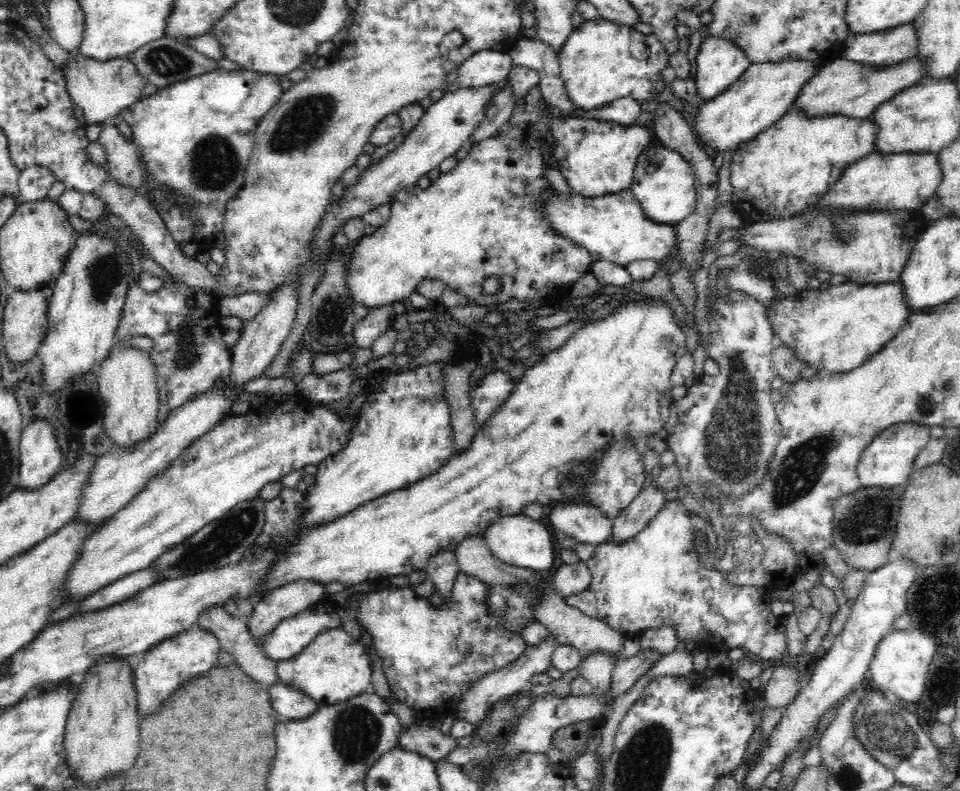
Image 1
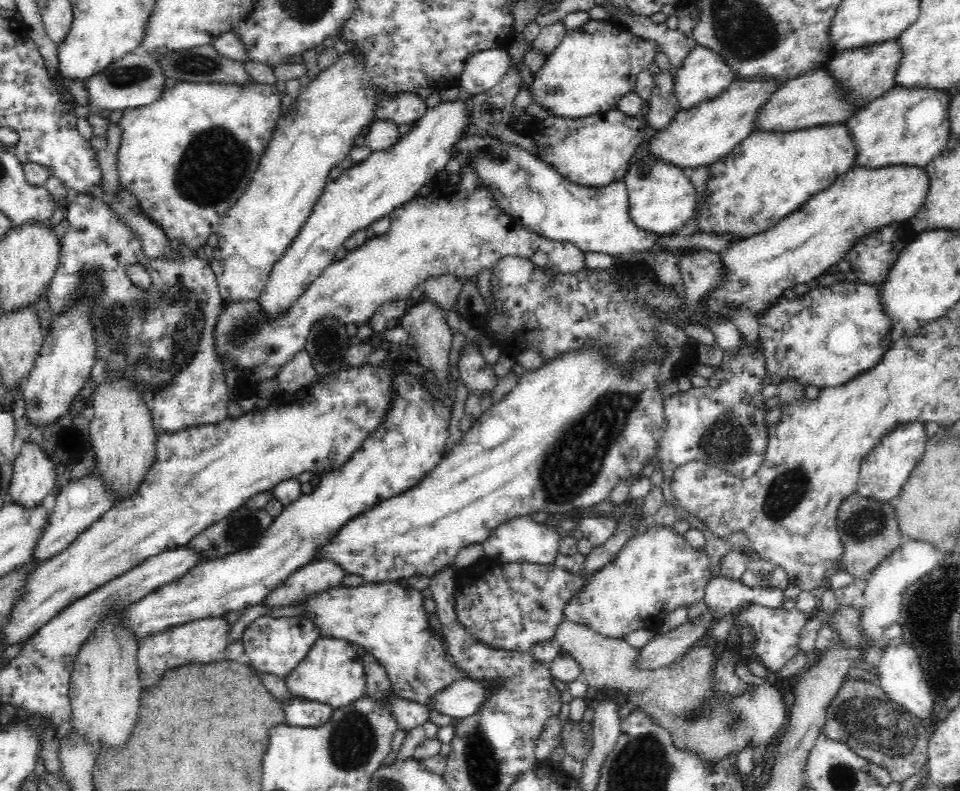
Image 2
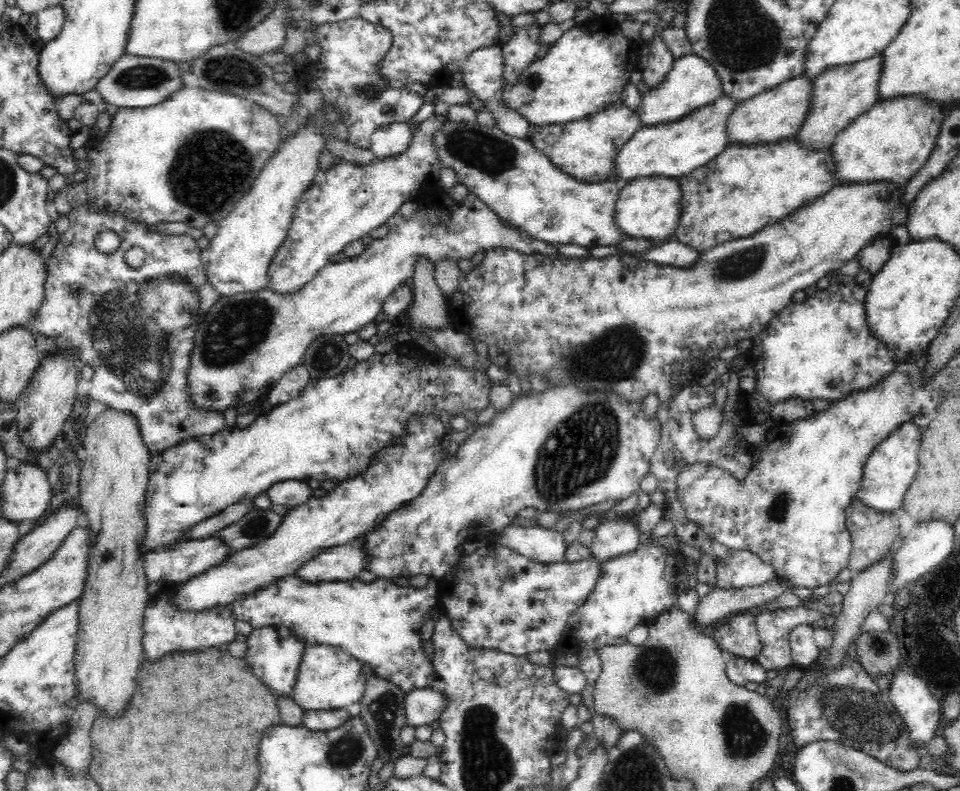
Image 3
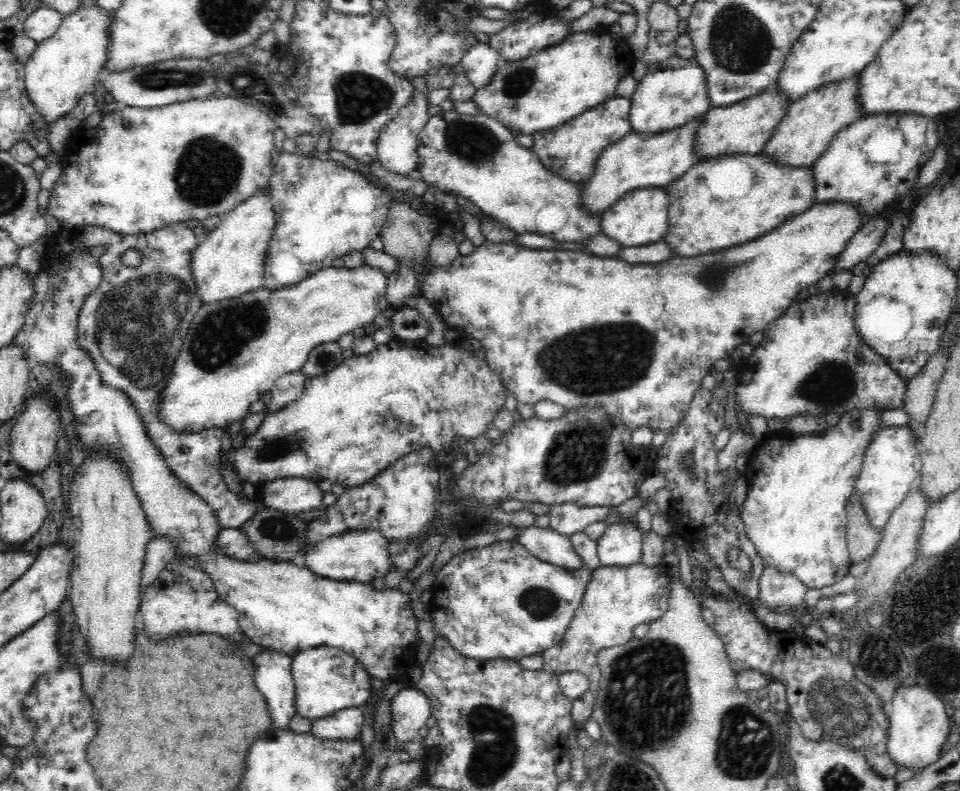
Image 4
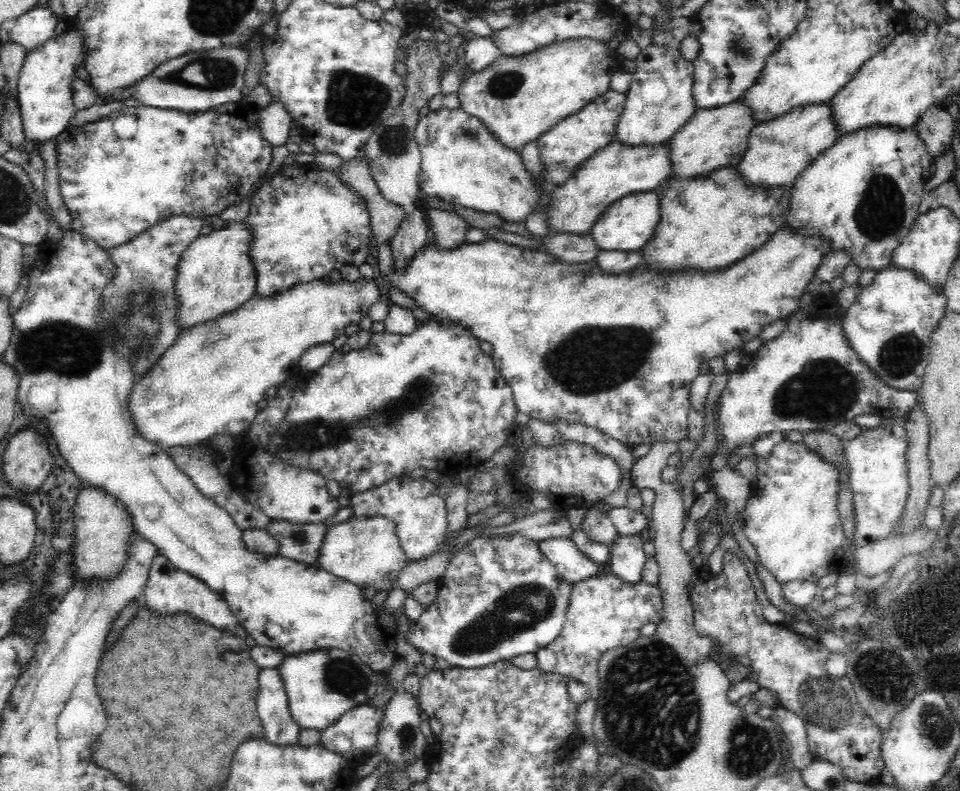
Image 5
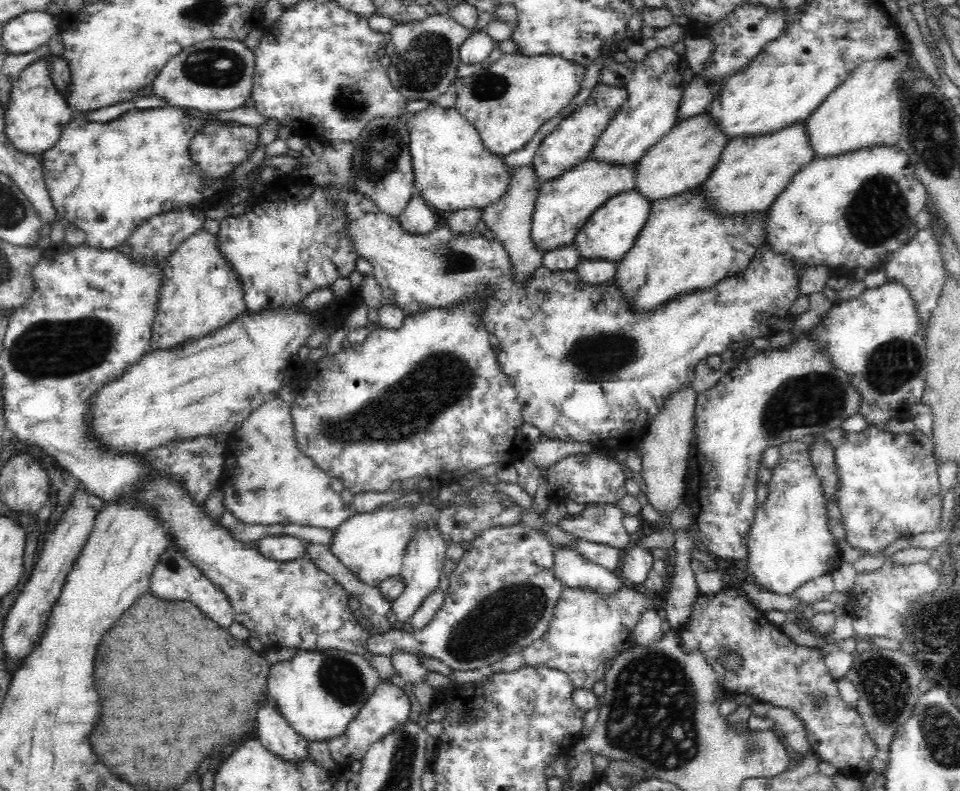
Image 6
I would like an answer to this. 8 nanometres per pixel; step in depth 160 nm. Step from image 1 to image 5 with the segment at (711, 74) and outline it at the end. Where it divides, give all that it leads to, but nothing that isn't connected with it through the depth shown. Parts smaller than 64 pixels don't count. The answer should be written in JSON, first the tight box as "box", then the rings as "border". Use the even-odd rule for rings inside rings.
{"box":[615,45,698,147],"border":[[[649,45],[635,58],[637,70],[625,94],[625,107],[615,128],[615,141],[632,147],[668,142],[698,110],[693,97],[693,61],[682,57],[678,48]]]}

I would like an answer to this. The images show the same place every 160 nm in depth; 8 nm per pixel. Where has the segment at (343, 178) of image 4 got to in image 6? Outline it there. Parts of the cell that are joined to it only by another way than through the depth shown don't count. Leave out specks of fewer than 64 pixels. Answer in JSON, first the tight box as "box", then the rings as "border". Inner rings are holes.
{"box":[215,174,358,315],"border":[[[282,174],[277,178],[267,190],[260,195],[253,208],[244,214],[238,216],[228,215],[220,221],[220,230],[215,235],[216,251],[220,253],[220,257],[226,260],[230,266],[232,274],[238,279],[238,283],[242,289],[242,296],[246,306],[246,312],[252,315],[258,315],[265,311],[282,311],[283,309],[295,308],[299,303],[314,292],[314,290],[324,290],[324,288],[332,287],[338,280],[346,279],[353,271],[356,271],[356,263],[358,256],[354,255],[350,242],[348,242],[345,234],[345,224],[343,224],[343,213],[341,210],[332,207],[326,200],[323,187],[314,186],[305,180],[299,180],[299,177],[290,177],[288,174]]]}

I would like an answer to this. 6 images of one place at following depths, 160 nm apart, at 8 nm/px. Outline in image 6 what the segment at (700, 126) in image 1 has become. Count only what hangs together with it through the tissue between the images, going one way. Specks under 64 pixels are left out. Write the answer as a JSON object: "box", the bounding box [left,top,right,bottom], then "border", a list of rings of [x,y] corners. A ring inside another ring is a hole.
{"box":[530,160,636,256],"border":[[[588,160],[552,180],[541,182],[531,216],[530,241],[534,249],[544,256],[573,244],[576,233],[601,204],[611,196],[634,189],[633,170],[636,165],[618,167]]]}

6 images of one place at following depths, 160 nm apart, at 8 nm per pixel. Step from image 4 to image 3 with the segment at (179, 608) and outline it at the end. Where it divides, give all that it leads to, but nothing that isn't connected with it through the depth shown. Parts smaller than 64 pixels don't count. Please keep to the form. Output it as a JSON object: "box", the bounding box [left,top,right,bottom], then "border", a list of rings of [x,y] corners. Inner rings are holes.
{"box":[142,581,236,660],"border":[[[155,581],[147,587],[150,602],[143,618],[142,659],[162,660],[166,652],[198,652],[198,648],[214,648],[234,641],[236,629],[231,606],[219,606],[195,613],[193,610],[180,610],[172,604],[172,596],[182,582]]]}

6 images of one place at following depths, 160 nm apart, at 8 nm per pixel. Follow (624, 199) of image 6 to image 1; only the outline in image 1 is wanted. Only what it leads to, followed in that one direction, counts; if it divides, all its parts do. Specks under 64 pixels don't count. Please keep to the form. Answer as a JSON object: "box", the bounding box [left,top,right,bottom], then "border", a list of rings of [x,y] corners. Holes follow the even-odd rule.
{"box":[630,143,697,226],"border":[[[662,143],[652,146],[650,150],[646,150],[638,157],[630,189],[636,195],[644,214],[655,223],[676,226],[694,212],[697,203],[696,181],[691,166],[679,152],[664,146]]]}

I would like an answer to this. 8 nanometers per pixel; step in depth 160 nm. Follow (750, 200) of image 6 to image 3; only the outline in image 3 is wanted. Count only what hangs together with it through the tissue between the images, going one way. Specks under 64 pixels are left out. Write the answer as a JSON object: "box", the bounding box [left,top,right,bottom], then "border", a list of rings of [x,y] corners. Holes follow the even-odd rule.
{"box":[794,53,883,151],"border":[[[881,53],[873,56],[872,59],[822,71],[813,79],[811,108],[808,109],[807,117],[794,136],[795,142],[810,151],[820,151],[821,148],[831,146],[839,132],[878,102],[878,85],[882,67],[883,55]]]}

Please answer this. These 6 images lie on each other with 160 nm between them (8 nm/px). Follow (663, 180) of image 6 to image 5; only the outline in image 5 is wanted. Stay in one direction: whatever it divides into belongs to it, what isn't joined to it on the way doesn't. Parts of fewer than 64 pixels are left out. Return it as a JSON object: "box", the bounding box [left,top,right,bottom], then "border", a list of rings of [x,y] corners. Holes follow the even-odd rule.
{"box":[666,101,758,178],"border":[[[734,101],[721,107],[698,109],[681,129],[666,142],[670,151],[671,178],[692,178],[726,166],[736,166],[747,149],[751,129],[758,123],[751,116],[751,108]]]}

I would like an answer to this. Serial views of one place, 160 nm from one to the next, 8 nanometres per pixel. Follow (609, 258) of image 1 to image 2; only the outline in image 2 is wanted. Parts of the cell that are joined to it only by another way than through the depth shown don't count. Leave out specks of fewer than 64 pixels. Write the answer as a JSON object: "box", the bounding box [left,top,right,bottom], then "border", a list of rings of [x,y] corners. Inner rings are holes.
{"box":[453,134,660,261],"border":[[[466,134],[453,146],[466,156],[468,162],[472,162],[475,174],[480,182],[491,192],[498,206],[512,218],[528,230],[538,233],[555,242],[574,244],[584,253],[608,254],[610,257],[622,257],[625,261],[628,256],[641,253],[657,253],[656,242],[660,236],[653,232],[643,231],[631,222],[630,203],[625,181],[616,180],[603,187],[586,187],[569,181],[562,177],[561,173],[554,171],[546,161],[530,156],[526,150],[520,150],[518,146],[506,142],[498,142],[498,139],[490,137],[490,134]]]}

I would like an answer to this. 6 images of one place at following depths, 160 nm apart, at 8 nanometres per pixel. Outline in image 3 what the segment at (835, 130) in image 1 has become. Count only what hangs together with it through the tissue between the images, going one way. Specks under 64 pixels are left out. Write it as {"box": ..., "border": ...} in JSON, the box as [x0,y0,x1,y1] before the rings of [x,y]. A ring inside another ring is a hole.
{"box":[673,138,836,253],"border":[[[794,138],[768,144],[732,144],[708,164],[703,164],[690,174],[677,179],[682,189],[683,207],[673,239],[688,245],[698,253],[704,253],[718,244],[749,238],[765,226],[781,221],[797,208],[810,204],[812,200],[836,186],[835,176],[832,174],[834,168],[835,160],[831,158],[830,146],[821,148],[820,151],[810,151],[799,146]]]}

